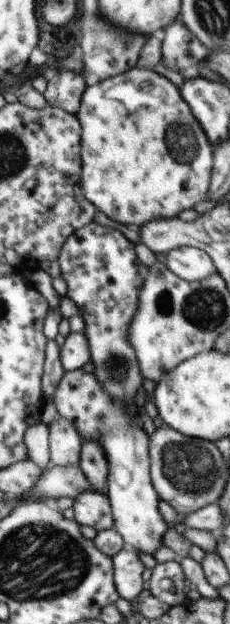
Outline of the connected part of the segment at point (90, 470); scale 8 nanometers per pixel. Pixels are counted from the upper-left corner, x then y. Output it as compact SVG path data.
M84 441L80 451L79 465L93 490L105 492L107 487L108 463L105 451L97 441Z

